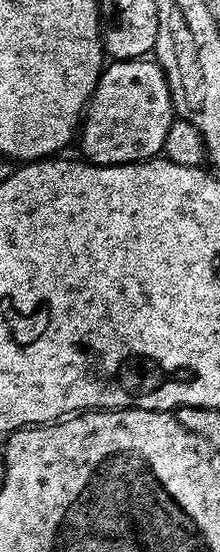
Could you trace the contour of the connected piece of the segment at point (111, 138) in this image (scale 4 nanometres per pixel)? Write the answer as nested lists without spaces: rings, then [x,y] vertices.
[[[155,59],[113,60],[105,64],[100,82],[92,93],[78,130],[78,145],[80,141],[80,149],[85,153],[81,154],[93,165],[129,165],[135,161],[151,161],[163,154],[166,135],[173,120],[170,87],[159,63]]]

